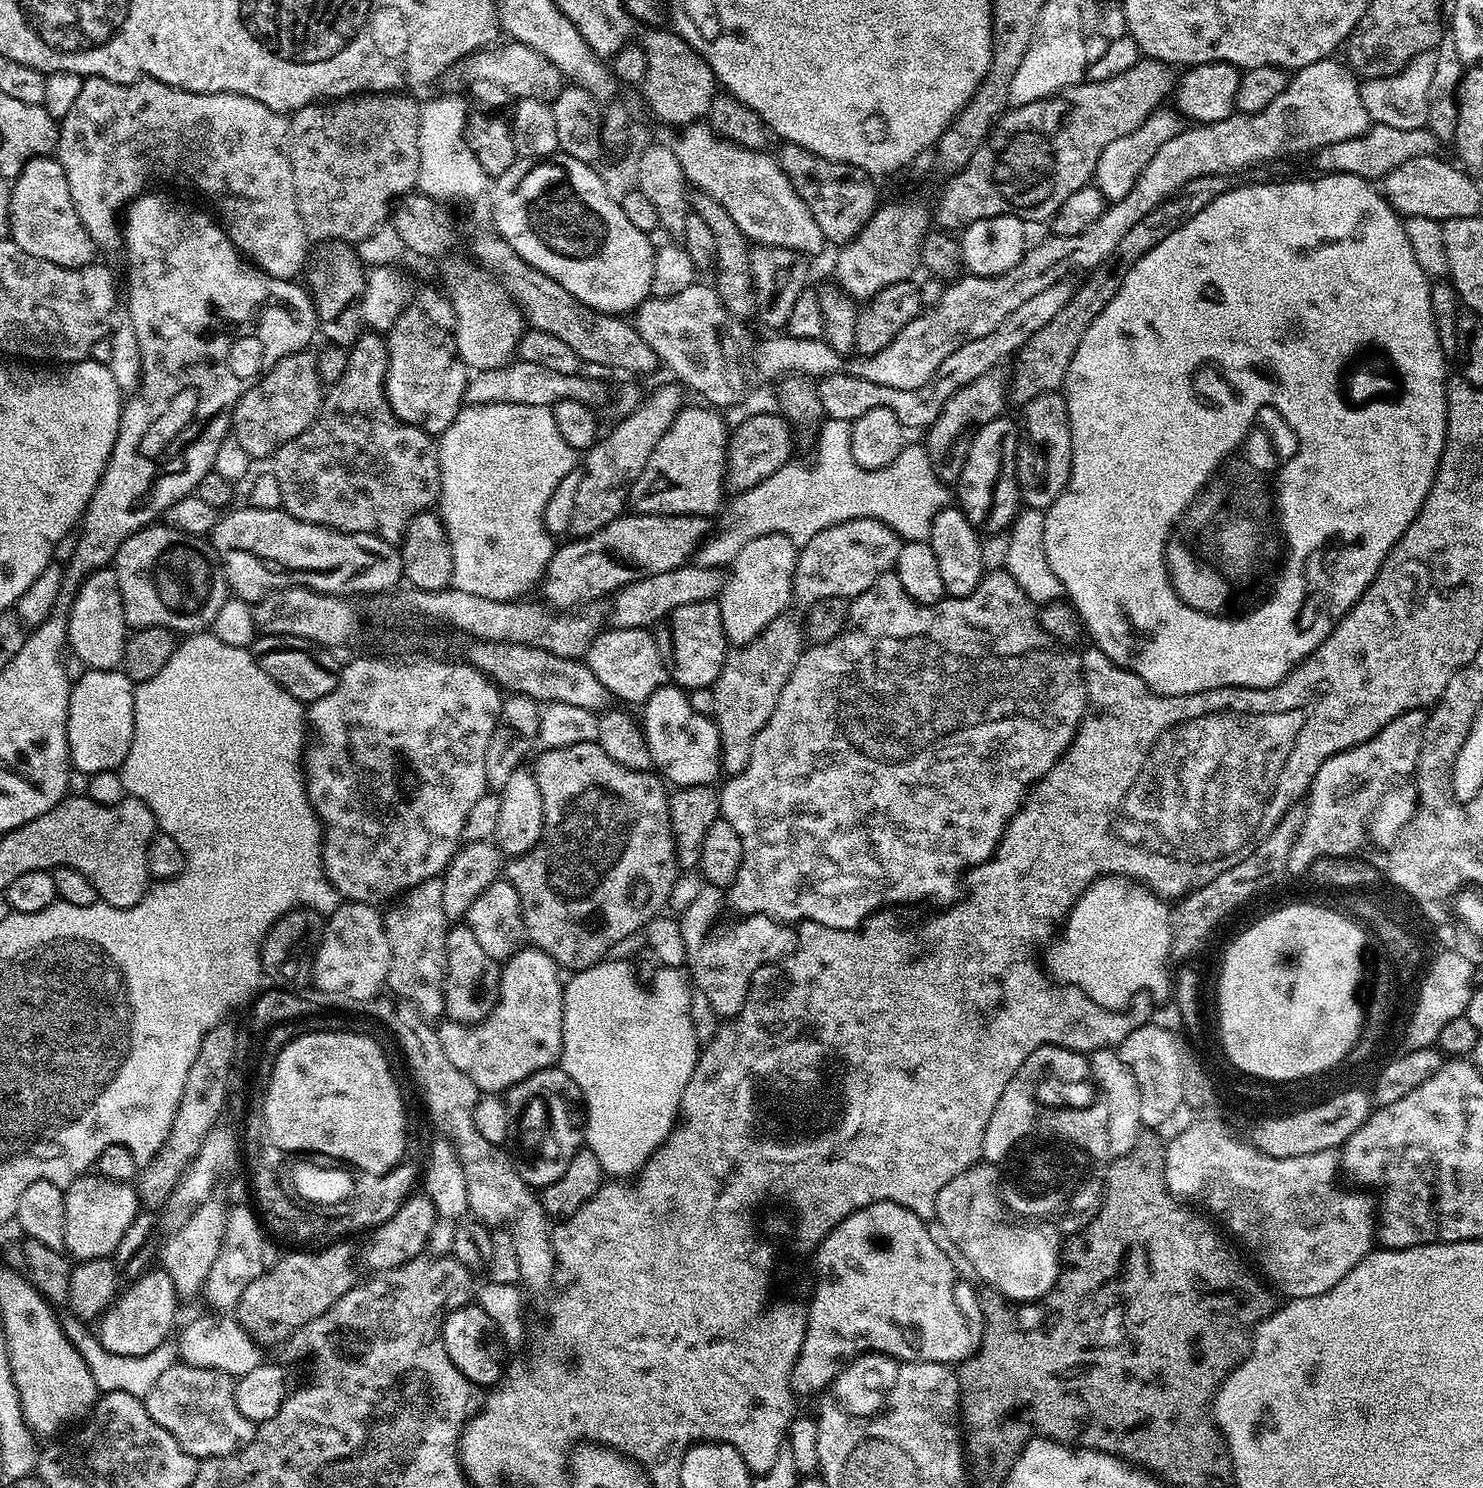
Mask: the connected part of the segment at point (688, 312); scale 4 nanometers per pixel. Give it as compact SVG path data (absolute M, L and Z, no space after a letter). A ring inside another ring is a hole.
M697 282L673 296L652 296L636 307L634 323L638 334L656 352L657 361L673 372L685 389L697 392L701 401L725 410L748 392L748 383L757 376L772 380L789 374L813 378L841 371L842 357L823 338L794 338L780 334L777 340L764 340L760 348L744 336L743 323L733 322L711 283ZM732 323L732 324L731 324Z

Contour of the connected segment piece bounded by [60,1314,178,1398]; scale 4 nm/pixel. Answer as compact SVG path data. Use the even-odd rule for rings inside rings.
M71 1314L63 1315L60 1319L60 1325L63 1328L63 1333L66 1338L69 1338L71 1344L77 1348L80 1354L83 1355L83 1360L90 1368L90 1374L94 1377L94 1382L97 1391L120 1392L126 1394L134 1394L141 1398L148 1396L150 1390L154 1388L155 1382L158 1382L162 1374L177 1361L177 1349L171 1343L165 1342L156 1347L154 1351L142 1356L124 1356L120 1354L112 1354L100 1342L95 1331L90 1330L91 1325L85 1321L78 1319L77 1316Z

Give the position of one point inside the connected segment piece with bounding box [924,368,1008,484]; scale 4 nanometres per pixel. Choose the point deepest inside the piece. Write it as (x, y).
(949, 438)

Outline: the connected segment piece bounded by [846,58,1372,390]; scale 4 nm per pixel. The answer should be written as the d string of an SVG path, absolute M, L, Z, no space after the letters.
M1329 58L1297 69L1289 79L1288 90L1278 94L1269 106L1262 111L1256 111L1253 116L1233 114L1222 122L1185 127L1176 137L1166 142L1154 158L1151 158L1146 168L1138 174L1130 192L1121 200L1111 201L1105 207L1102 218L1098 218L1094 226L1082 230L1082 234L1049 235L1048 240L1042 241L1037 248L1029 247L1025 251L1024 258L1018 262L1018 266L1014 266L1014 270L1001 276L964 274L955 282L949 283L935 307L921 311L919 316L915 316L906 326L902 326L902 330L894 338L894 342L890 342L890 346L878 350L878 354L873 356L853 355L847 361L847 364L849 363L848 368L846 367L847 375L857 376L866 382L874 382L878 386L890 386L894 390L918 390L918 386L926 386L926 382L930 382L938 366L942 366L942 362L946 362L946 358L950 358L950 354L954 354L958 346L974 338L982 338L982 334L990 334L990 330L998 330L998 326L1002 326L1002 322L1006 322L1006 318L1010 318L1010 314L1018 310L1022 302L1034 298L1034 294L1042 294L1046 286L1067 281L1071 272L1087 274L1106 258L1110 258L1111 252L1118 246L1118 241L1141 218L1146 218L1146 214L1150 214L1154 206L1170 199L1182 186L1186 186L1186 182L1203 176L1233 174L1232 172L1238 168L1248 168L1251 164L1272 160L1275 156L1298 154L1310 149L1318 150L1332 143L1354 139L1367 133L1371 125L1366 106L1362 103L1359 79L1349 65L1343 61L1341 63L1336 61L1336 58Z

